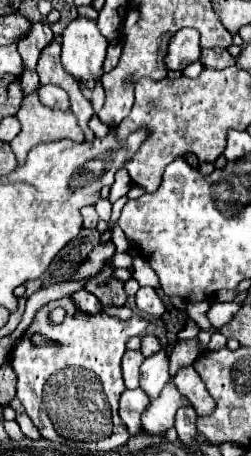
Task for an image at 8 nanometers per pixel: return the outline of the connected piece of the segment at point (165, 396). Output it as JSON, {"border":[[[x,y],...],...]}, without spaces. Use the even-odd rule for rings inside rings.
{"border":[[[174,378],[168,380],[168,384],[162,388],[162,392],[150,400],[148,408],[142,412],[142,430],[140,434],[146,436],[166,436],[166,432],[174,426],[176,412],[180,408],[190,408],[192,402],[180,394],[180,390],[174,384]]]}

